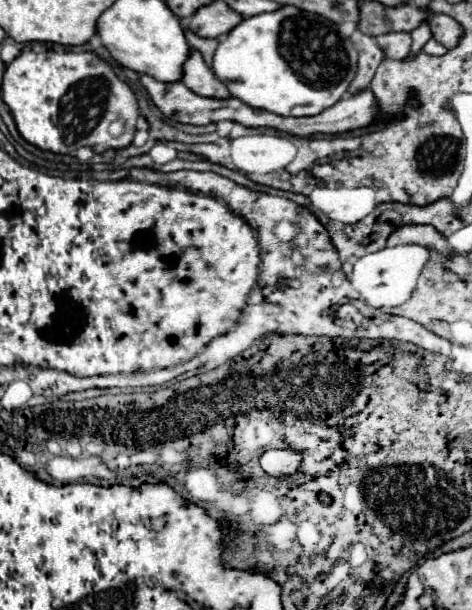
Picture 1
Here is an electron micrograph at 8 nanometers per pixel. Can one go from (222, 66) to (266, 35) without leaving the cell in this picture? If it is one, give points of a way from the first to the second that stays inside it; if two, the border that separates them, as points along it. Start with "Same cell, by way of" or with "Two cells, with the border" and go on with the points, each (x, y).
Same cell, by way of (244, 54)

